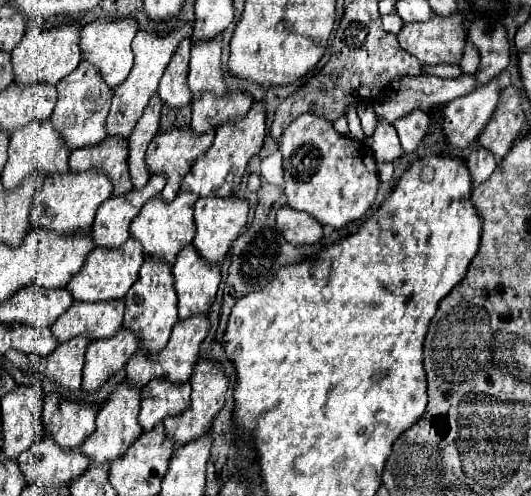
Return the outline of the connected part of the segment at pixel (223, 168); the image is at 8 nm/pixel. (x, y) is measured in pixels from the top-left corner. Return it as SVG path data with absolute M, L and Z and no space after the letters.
M253 102L245 118L241 118L239 122L225 122L225 126L217 130L213 144L205 154L201 154L201 158L197 158L193 170L189 170L189 174L183 178L181 188L191 190L197 196L213 196L217 192L221 198L225 198L233 194L241 184L241 176L245 172L247 162L261 150L263 138L265 138L265 106L261 102Z

